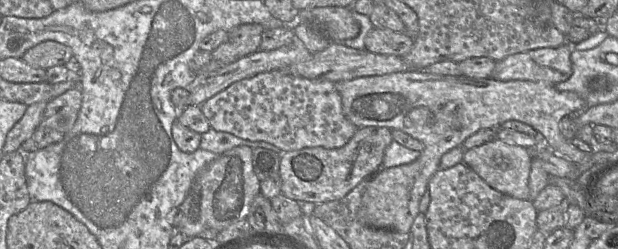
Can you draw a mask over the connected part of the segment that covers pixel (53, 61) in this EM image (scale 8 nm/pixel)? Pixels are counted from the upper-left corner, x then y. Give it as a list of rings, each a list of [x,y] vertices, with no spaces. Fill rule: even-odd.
[[[48,40],[29,49],[22,59],[34,68],[48,69],[65,65],[73,56],[72,49],[67,45]]]

